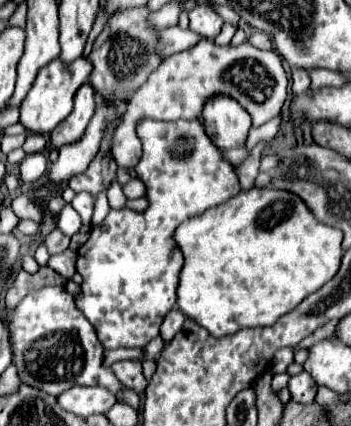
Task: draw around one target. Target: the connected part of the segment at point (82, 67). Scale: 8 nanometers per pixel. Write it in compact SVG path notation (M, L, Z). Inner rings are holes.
M86 55L78 57L78 61L72 61L70 65L62 65L62 61L58 59L50 61L46 69L38 71L38 77L34 79L30 93L24 97L20 105L20 123L34 133L50 133L60 121L64 121L70 115L74 105L74 95L84 83L88 83L90 69L92 65Z

